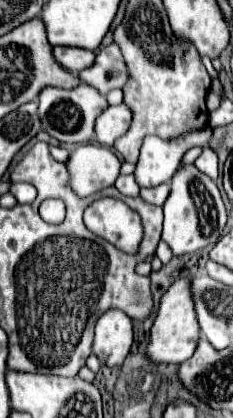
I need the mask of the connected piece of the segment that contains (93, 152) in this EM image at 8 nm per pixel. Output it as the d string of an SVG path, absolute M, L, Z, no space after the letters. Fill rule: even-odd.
M83 143L69 153L67 159L69 187L79 197L89 197L95 191L107 189L115 183L121 161L111 149L97 143Z

